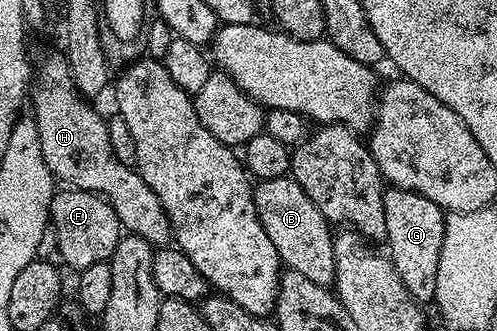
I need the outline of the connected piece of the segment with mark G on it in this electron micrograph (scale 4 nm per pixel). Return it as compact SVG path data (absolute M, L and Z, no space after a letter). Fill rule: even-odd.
M388 186L383 192L385 201L385 240L391 264L397 269L397 277L405 284L405 289L421 305L434 300L437 289L437 265L441 265L441 245L445 241L447 215L443 208L421 197L421 193L406 191L400 187Z

